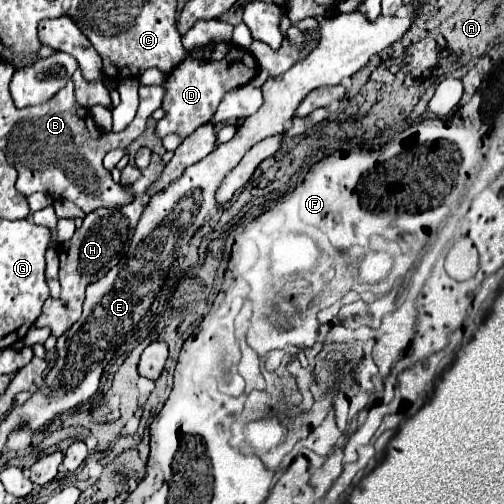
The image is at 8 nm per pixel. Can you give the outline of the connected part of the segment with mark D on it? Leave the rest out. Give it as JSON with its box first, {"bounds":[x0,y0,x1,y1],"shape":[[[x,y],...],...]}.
{"bounds":[155,45,259,139],"shape":[[[229,45],[229,51],[219,61],[203,61],[187,57],[183,63],[179,63],[165,81],[165,97],[163,97],[163,111],[165,117],[157,121],[155,135],[159,139],[167,135],[177,135],[181,139],[189,137],[197,127],[209,123],[223,99],[223,95],[239,85],[249,83],[259,71],[257,59],[247,53],[247,49],[239,45]]]}

